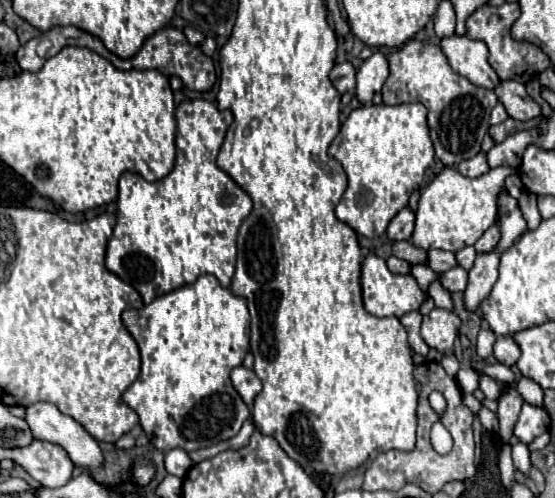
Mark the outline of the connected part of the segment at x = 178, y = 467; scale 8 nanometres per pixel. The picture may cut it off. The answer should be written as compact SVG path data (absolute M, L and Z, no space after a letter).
M177 448L165 454L164 465L167 473L184 478L193 466L193 462L187 452Z

